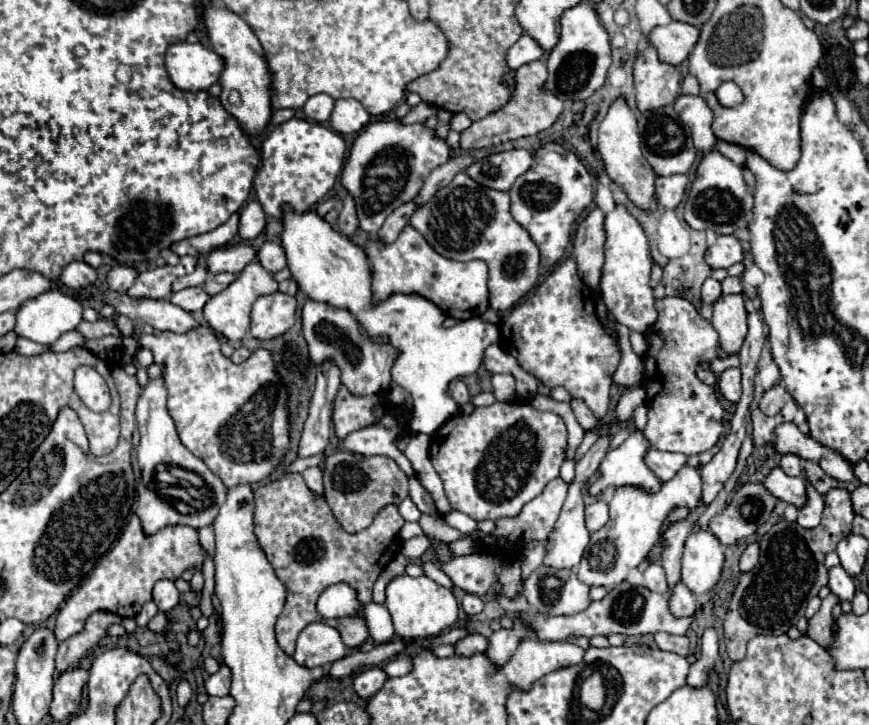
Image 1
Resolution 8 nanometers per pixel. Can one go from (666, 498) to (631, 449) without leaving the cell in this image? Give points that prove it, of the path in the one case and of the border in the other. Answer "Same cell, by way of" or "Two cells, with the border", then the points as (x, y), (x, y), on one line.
Two cells, with the border (610, 493), (619, 487), (629, 486), (638, 487), (647, 493), (655, 494), (662, 489), (664, 482)

